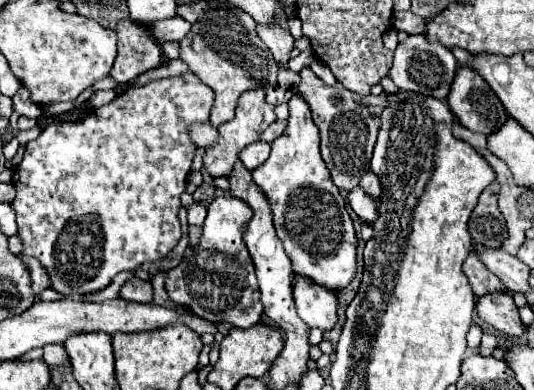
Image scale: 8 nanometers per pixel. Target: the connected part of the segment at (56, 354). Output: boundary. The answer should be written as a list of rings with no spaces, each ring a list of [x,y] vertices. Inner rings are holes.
[[[51,344],[51,346],[45,346],[43,348],[43,352],[45,352],[45,356],[43,356],[43,360],[45,360],[45,364],[47,366],[57,366],[59,362],[63,362],[63,344]]]

